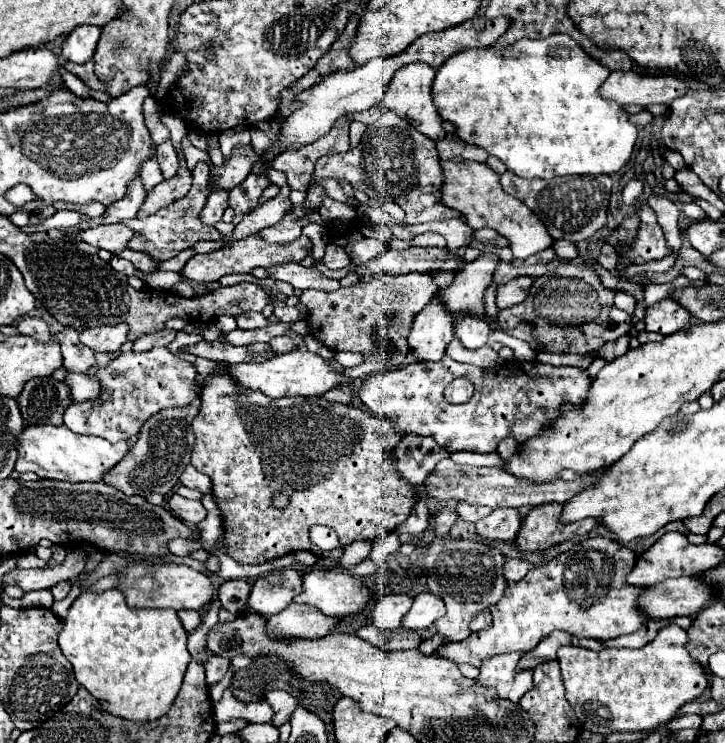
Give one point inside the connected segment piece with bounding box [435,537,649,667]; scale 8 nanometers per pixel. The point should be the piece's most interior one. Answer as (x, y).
(583, 591)

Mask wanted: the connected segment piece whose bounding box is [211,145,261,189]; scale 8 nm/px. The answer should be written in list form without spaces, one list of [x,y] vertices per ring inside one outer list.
[[[251,145],[235,147],[231,159],[223,163],[223,167],[211,169],[215,175],[215,189],[233,189],[243,183],[255,161],[261,161],[261,155]]]

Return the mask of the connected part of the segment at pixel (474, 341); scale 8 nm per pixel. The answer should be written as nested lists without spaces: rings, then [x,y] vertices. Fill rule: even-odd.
[[[467,317],[463,319],[457,327],[455,327],[457,339],[467,347],[467,349],[477,349],[483,347],[487,343],[487,333],[489,333],[489,325],[483,319],[475,319],[475,317]]]

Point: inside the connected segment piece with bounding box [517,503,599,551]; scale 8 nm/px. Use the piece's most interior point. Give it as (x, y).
(541, 529)

